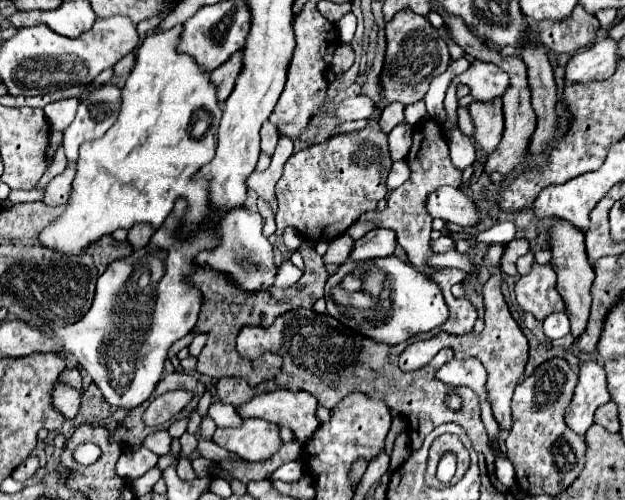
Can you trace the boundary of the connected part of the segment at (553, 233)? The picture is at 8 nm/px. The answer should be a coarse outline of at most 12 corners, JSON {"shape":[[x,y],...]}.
{"shape":[[569,220],[549,228],[551,266],[571,332],[587,326],[595,278],[585,234]]}

